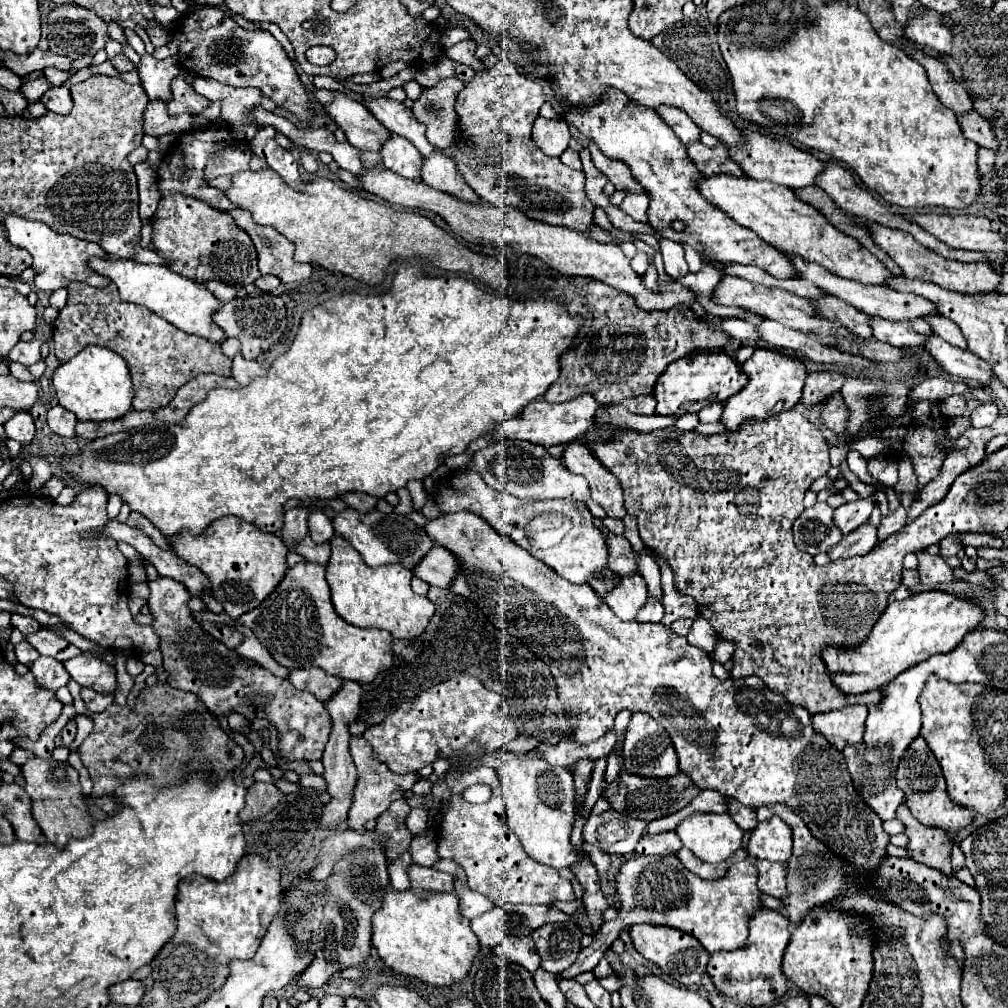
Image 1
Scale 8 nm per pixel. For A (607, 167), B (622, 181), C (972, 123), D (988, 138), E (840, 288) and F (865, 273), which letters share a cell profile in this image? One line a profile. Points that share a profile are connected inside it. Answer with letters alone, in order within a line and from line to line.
A B
C D
E
F

